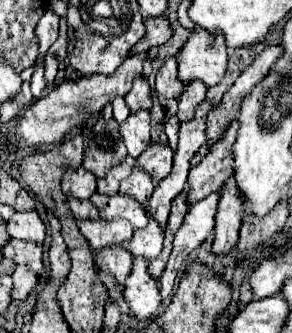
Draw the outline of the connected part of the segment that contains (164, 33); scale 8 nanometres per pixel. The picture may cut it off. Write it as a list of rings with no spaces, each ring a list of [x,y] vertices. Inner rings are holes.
[[[148,16],[148,18],[144,18],[144,26],[146,26],[146,34],[134,44],[132,54],[142,54],[154,46],[162,46],[172,36],[168,16]]]

